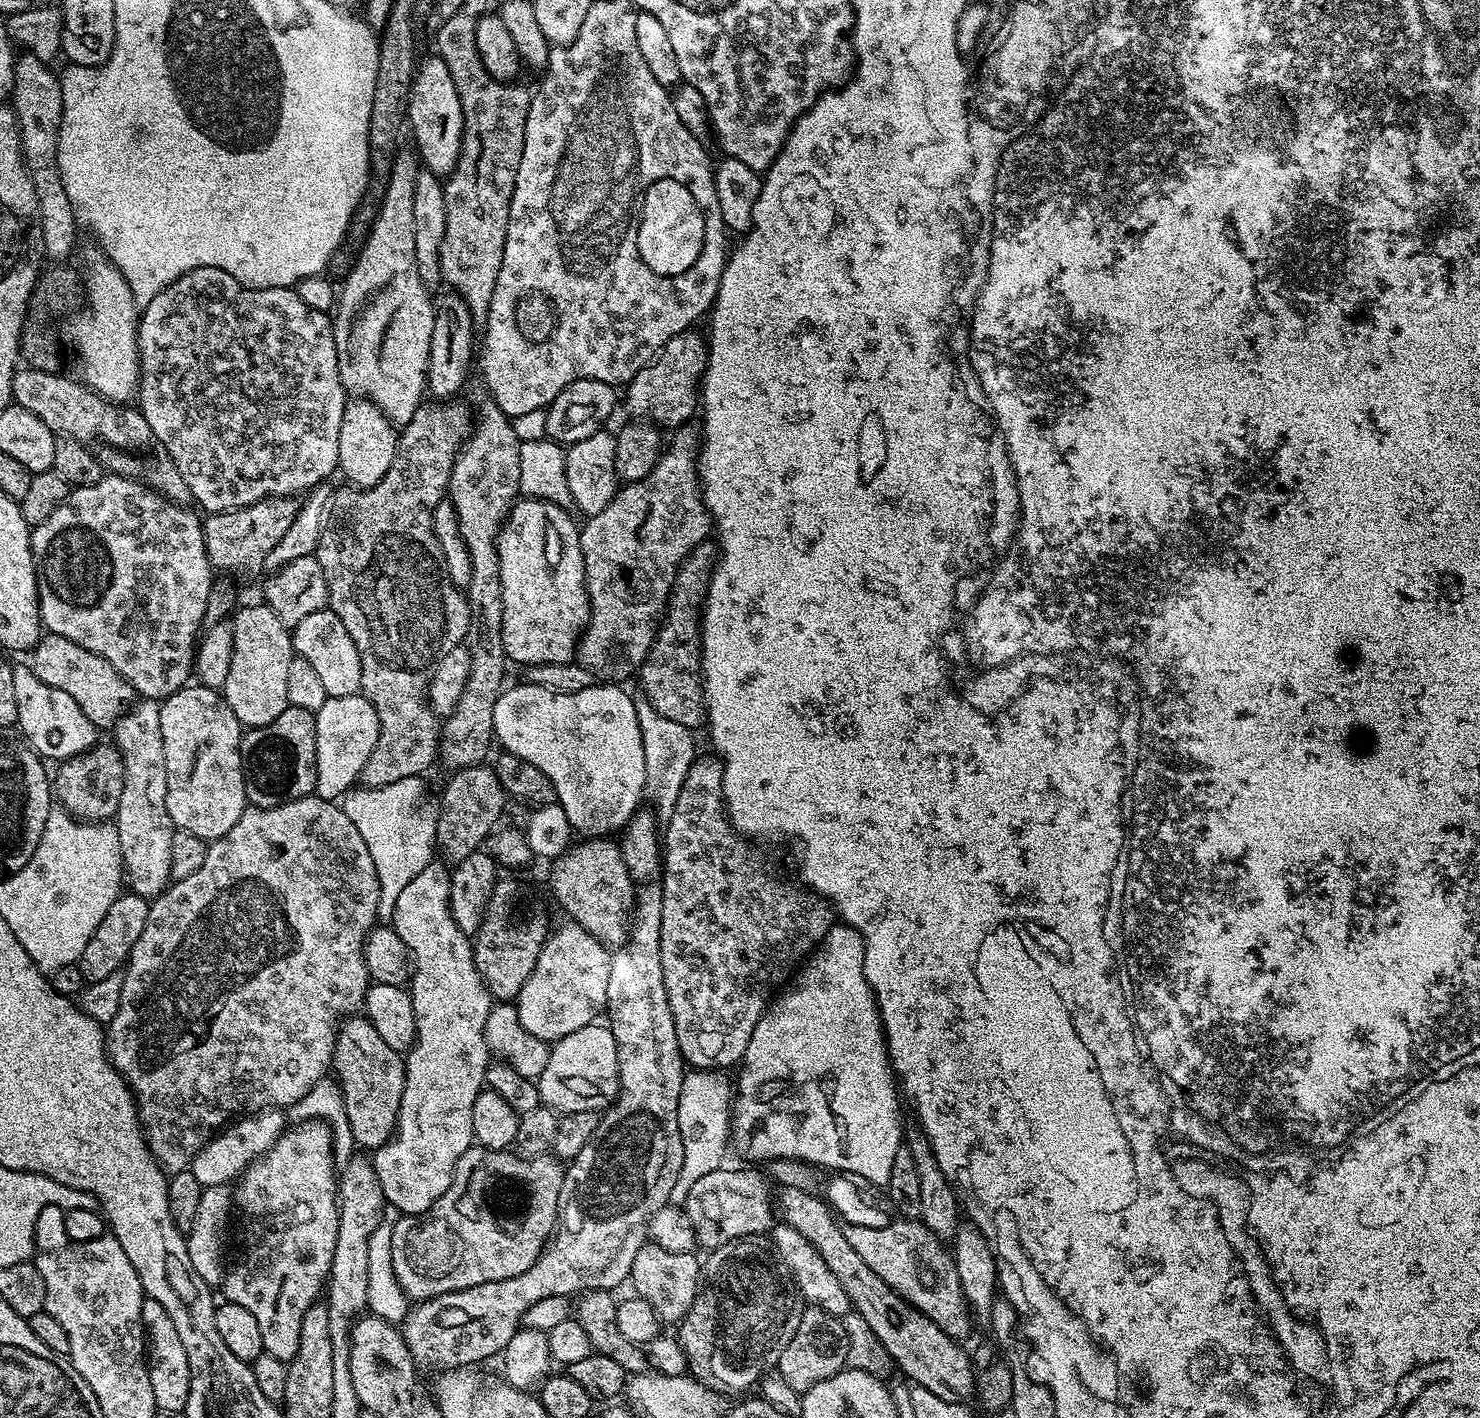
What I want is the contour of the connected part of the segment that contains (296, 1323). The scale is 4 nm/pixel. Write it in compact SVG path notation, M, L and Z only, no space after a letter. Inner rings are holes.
M321 1120L293 1123L278 1142L245 1170L234 1184L234 1204L244 1219L244 1253L240 1264L227 1269L222 1281L223 1299L243 1306L254 1314L262 1334L265 1352L285 1362L298 1354L298 1334L302 1334L302 1318L321 1299L326 1288L334 1248L338 1246L340 1205L338 1203L338 1169L332 1157L332 1132Z

